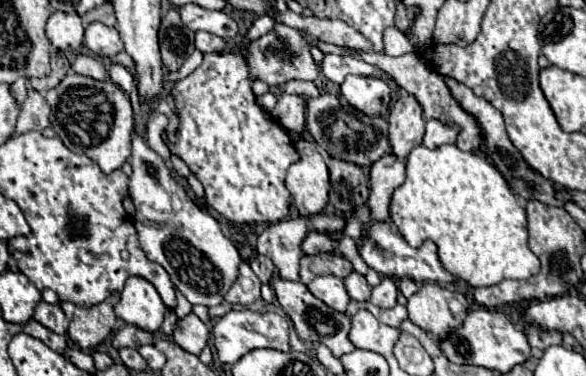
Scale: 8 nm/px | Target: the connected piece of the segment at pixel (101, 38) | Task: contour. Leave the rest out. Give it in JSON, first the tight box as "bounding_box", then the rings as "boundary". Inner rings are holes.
{"bounding_box":[85,23,123,57],"boundary":[[[89,23],[85,27],[85,47],[97,57],[115,57],[123,49],[123,41],[115,27],[103,23]]]}

